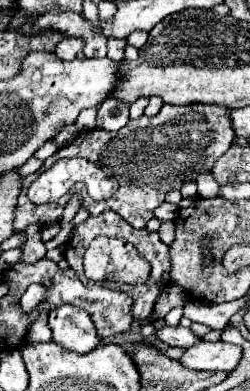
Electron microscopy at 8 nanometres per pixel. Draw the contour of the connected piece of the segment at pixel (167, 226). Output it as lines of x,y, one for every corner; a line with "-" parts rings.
165,220
161,222
161,228
159,228
159,236
165,244
171,244
173,238
175,238
175,220

